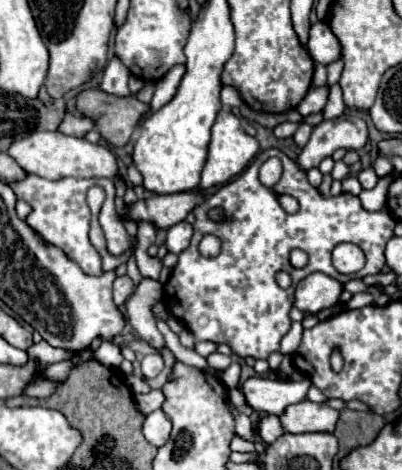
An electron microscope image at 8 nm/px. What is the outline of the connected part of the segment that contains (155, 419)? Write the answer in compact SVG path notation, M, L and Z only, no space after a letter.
M154 410L152 414L148 414L144 428L142 428L146 440L156 448L168 442L170 430L172 430L172 424L168 422L168 416L164 414L164 410Z

